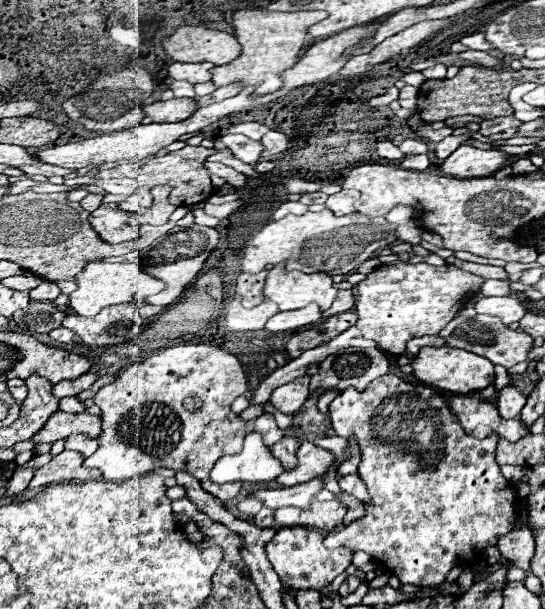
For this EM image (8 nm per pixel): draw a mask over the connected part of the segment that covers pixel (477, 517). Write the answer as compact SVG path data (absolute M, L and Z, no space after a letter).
M384 374L364 392L356 388L338 392L330 404L330 420L338 436L356 438L362 452L358 476L372 498L360 520L338 530L336 538L334 532L324 538L328 548L336 542L336 546L348 546L354 552L364 550L402 584L436 586L446 580L446 574L454 566L476 564L488 546L496 546L500 534L508 534L516 528L516 490L502 476L494 460L498 434L490 434L482 440L464 434L440 390L426 384L412 384L396 374Z

